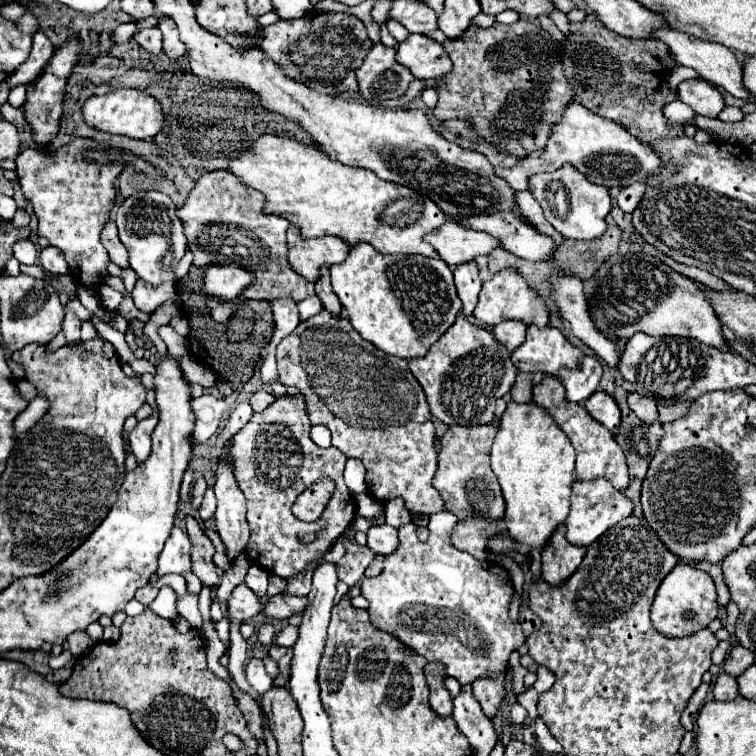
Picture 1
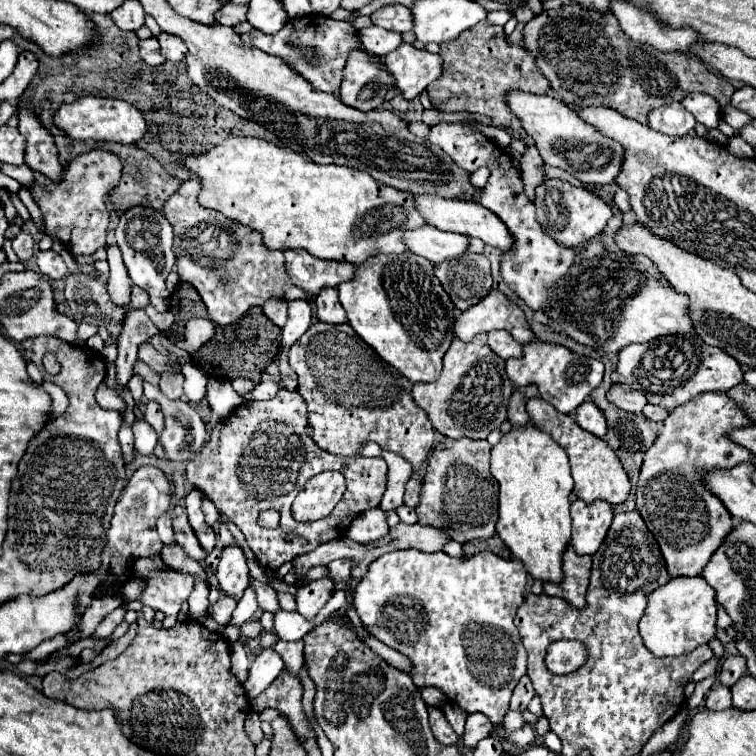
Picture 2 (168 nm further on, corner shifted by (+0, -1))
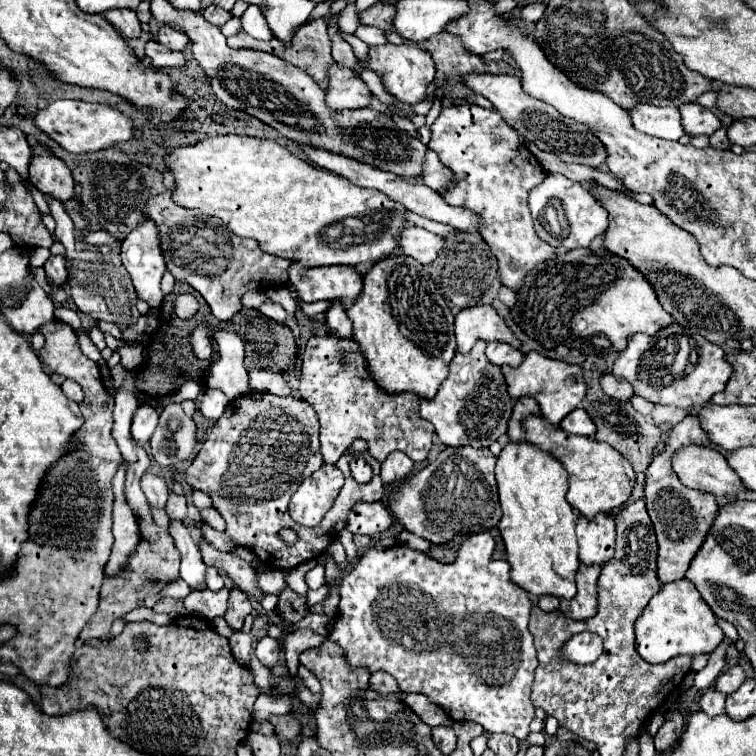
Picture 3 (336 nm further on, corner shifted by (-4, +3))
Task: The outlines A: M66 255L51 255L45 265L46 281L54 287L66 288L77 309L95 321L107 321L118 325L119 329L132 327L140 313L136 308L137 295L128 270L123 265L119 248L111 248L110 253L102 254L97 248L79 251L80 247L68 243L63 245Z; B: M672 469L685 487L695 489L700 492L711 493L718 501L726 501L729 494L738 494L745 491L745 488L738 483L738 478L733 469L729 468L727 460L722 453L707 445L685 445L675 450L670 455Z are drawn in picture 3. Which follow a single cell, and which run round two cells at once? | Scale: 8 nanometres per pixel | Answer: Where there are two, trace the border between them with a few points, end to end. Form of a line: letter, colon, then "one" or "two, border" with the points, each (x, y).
A: two, border (64, 257), (66, 272), (66, 287)
B: one

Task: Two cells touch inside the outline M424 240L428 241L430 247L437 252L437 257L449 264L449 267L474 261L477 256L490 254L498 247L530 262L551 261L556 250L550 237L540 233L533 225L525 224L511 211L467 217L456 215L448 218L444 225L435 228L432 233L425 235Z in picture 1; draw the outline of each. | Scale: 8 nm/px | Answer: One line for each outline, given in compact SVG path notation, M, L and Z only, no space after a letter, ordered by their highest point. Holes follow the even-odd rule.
M509 211L492 212L462 217L456 215L451 220L472 230L488 233L497 238L503 250L530 262L551 261L555 254L555 243L550 237L540 233L533 225L519 220Z
M451 218L425 235L424 240L428 241L430 247L437 252L437 257L449 264L449 267L474 261L477 256L490 254L500 247L494 236L467 228Z

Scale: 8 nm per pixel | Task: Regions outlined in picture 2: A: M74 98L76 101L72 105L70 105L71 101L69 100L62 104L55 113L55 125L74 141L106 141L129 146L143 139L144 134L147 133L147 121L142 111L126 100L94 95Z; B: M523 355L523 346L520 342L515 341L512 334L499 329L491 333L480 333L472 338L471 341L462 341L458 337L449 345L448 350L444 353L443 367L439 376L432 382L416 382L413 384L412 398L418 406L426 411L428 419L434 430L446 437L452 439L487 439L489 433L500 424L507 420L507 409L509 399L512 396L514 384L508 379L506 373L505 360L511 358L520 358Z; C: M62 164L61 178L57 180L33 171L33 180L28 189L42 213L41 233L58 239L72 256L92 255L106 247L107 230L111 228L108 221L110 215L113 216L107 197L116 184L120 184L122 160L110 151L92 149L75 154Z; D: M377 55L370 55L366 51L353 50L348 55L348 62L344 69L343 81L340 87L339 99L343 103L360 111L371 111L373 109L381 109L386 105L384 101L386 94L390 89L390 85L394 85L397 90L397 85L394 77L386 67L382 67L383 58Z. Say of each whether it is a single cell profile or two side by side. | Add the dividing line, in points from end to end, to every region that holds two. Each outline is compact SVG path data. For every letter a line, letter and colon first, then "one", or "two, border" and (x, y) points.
A: one
B: two, border (487, 334), (487, 344), (504, 360)
C: one
D: one

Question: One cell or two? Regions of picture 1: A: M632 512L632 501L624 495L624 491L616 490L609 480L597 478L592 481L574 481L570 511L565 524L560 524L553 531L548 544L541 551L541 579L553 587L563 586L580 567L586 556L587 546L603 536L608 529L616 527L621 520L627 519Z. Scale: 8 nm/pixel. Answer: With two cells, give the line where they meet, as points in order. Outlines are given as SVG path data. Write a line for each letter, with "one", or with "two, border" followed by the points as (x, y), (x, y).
A: two, border (565, 524), (565, 537), (567, 540), (573, 545), (583, 545), (586, 547)

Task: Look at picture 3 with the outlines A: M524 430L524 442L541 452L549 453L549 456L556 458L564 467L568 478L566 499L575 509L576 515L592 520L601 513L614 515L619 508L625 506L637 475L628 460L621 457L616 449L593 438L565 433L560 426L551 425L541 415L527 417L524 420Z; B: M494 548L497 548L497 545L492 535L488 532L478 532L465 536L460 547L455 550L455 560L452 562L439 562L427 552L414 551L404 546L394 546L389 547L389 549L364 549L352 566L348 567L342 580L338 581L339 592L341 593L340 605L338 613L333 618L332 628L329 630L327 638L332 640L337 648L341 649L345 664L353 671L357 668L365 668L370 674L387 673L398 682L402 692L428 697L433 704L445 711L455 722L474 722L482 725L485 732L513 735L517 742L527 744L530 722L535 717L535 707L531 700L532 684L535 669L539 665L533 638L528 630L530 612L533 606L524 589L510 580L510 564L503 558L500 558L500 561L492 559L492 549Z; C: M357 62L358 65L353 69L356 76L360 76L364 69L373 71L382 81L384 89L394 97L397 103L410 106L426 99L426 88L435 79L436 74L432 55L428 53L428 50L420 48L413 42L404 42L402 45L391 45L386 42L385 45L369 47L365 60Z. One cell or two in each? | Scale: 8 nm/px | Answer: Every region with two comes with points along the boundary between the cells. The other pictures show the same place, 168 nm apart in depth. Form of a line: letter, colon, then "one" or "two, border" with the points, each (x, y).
A: one
B: one
C: one

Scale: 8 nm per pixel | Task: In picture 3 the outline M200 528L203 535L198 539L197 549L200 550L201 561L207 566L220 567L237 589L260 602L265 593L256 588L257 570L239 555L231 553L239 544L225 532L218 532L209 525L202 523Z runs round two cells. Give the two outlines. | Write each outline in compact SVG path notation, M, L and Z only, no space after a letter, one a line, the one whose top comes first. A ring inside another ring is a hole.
M202 523L200 528L202 530L203 538L208 540L208 543L214 546L215 549L232 552L239 545L235 541L232 541L225 532L218 532L215 529L212 529L209 525Z
M203 536L198 539L197 549L200 550L201 561L207 566L220 567L237 589L260 602L265 593L256 588L257 570L251 564L240 559L239 555L215 549Z

